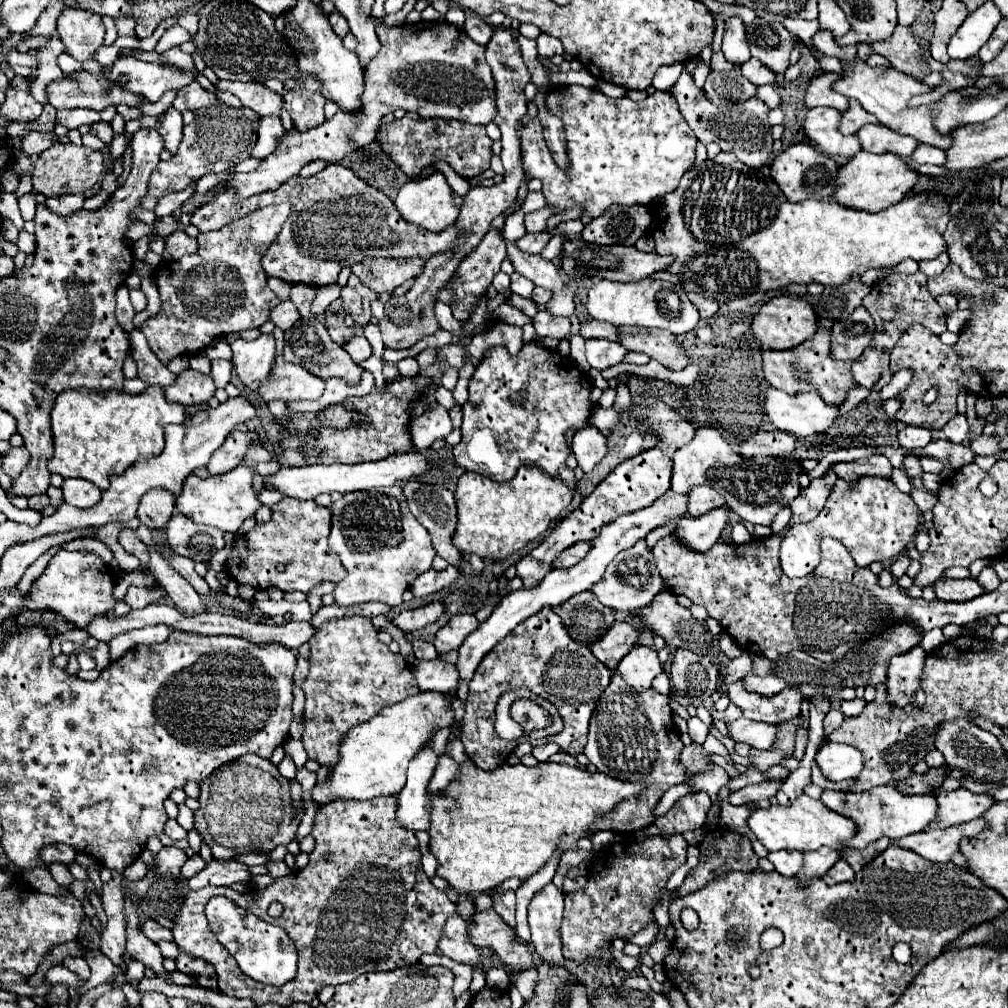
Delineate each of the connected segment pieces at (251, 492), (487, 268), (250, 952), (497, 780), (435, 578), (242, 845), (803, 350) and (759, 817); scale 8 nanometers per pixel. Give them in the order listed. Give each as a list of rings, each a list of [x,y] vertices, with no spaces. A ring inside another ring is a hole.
[[[239,464],[237,468],[221,474],[221,476],[207,476],[199,478],[195,474],[187,476],[183,482],[183,492],[177,496],[177,510],[185,514],[191,520],[197,520],[199,524],[215,526],[223,532],[239,532],[241,524],[247,518],[253,518],[255,512],[261,508],[259,492],[253,488],[253,476],[255,468],[249,464]]]
[[[491,228],[481,244],[471,252],[463,264],[457,268],[457,304],[453,306],[453,316],[465,320],[483,292],[487,292],[493,276],[499,272],[503,258],[507,256],[505,240],[499,228]]]
[[[211,898],[205,908],[205,916],[217,940],[229,950],[229,954],[237,960],[239,968],[247,976],[273,986],[283,986],[285,982],[295,978],[297,950],[283,928],[267,924],[265,920],[245,912],[243,908],[239,908],[227,898]]]
[[[471,760],[461,764],[459,778],[449,784],[441,794],[445,798],[435,798],[431,812],[431,828],[429,828],[429,848],[437,858],[437,874],[445,878],[459,894],[483,894],[501,886],[509,878],[527,880],[537,874],[557,852],[563,854],[567,850],[577,850],[577,842],[581,838],[591,838],[595,830],[591,824],[615,810],[615,806],[629,798],[639,796],[645,784],[621,782],[601,772],[577,770],[567,764],[551,764],[543,762],[535,768],[527,768],[521,762],[515,766],[503,764],[491,772],[479,770]],[[459,800],[461,806],[455,808],[451,802]]]
[[[447,566],[445,570],[427,570],[423,572],[421,576],[417,576],[417,580],[411,584],[411,592],[415,598],[421,598],[421,596],[429,596],[429,594],[435,594],[443,588],[447,588],[455,578],[459,576],[459,570],[455,566]]]
[[[247,754],[229,764],[223,764],[211,776],[207,776],[201,782],[199,804],[201,806],[195,812],[195,830],[211,848],[211,854],[217,862],[235,860],[239,854],[271,852],[279,844],[287,846],[295,838],[295,832],[303,818],[303,808],[297,808],[291,798],[291,780],[283,778],[271,760],[259,758],[255,754]]]
[[[817,328],[817,332],[805,340],[803,344],[791,348],[791,350],[767,350],[763,352],[763,372],[765,380],[787,394],[797,392],[817,392],[825,404],[837,404],[841,406],[847,400],[847,394],[851,388],[857,386],[851,374],[851,360],[833,360],[829,354],[831,348],[831,332],[827,328]]]
[[[801,794],[787,808],[783,808],[779,804],[769,806],[767,810],[757,808],[757,810],[751,812],[747,824],[753,830],[753,834],[757,836],[757,840],[769,852],[773,852],[773,850],[785,850],[785,848],[811,852],[811,850],[817,850],[821,846],[833,848],[837,852],[843,852],[843,850],[849,848],[845,844],[845,840],[849,840],[849,838],[853,838],[857,834],[857,824],[853,824],[853,820],[841,816],[839,812],[833,812],[833,810],[825,808],[825,804],[821,804],[821,800],[809,798],[807,794]]]

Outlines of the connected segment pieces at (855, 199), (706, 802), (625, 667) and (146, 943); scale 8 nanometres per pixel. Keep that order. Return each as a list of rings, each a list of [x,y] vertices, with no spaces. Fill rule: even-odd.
[[[857,152],[845,166],[839,168],[837,180],[835,180],[835,200],[843,206],[867,210],[867,212],[879,212],[883,208],[889,208],[891,204],[897,204],[903,200],[905,194],[909,194],[917,182],[919,174],[907,166],[903,158],[897,154],[871,154],[871,152]]]
[[[705,792],[687,794],[679,798],[663,818],[657,818],[655,824],[661,830],[661,836],[665,838],[673,834],[685,834],[689,830],[697,830],[703,826],[709,808],[711,808],[711,798]]]
[[[635,646],[617,666],[617,672],[623,676],[623,680],[633,686],[635,690],[647,690],[651,688],[653,678],[657,678],[663,672],[663,664],[657,656],[655,648],[647,646]]]
[[[125,892],[125,914],[127,914],[127,946],[125,954],[133,956],[135,960],[140,961],[146,968],[151,968],[155,976],[163,980],[169,980],[169,972],[163,966],[164,957],[157,945],[151,942],[146,936],[143,936],[137,926],[139,926],[139,916],[135,910],[135,904],[131,902],[131,892]]]

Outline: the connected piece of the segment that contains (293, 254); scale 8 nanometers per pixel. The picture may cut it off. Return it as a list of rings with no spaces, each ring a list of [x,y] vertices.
[[[327,164],[323,172],[309,178],[293,176],[277,190],[251,196],[249,200],[233,200],[235,192],[221,192],[215,200],[193,212],[191,222],[195,224],[195,216],[197,220],[221,218],[221,226],[225,226],[231,222],[233,216],[245,216],[269,204],[291,202],[293,212],[283,230],[279,232],[277,240],[267,250],[267,256],[263,258],[263,268],[267,276],[275,276],[293,284],[305,282],[315,288],[337,282],[337,274],[345,264],[349,264],[349,260],[351,264],[357,264],[357,260],[363,258],[421,258],[423,262],[427,262],[435,254],[451,252],[461,236],[461,228],[457,224],[451,224],[439,234],[427,232],[417,226],[413,226],[411,230],[411,224],[407,224],[399,216],[393,202],[381,190],[369,186],[353,170],[341,164]]]

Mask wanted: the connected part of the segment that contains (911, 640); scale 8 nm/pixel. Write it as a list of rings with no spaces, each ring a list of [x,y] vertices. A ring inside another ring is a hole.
[[[895,624],[893,628],[887,628],[883,634],[873,636],[871,640],[863,642],[861,646],[853,648],[851,652],[847,652],[841,660],[835,660],[831,664],[827,662],[819,662],[815,658],[811,658],[807,652],[803,650],[795,650],[789,652],[785,656],[781,656],[779,660],[769,660],[761,654],[755,654],[755,668],[749,676],[745,676],[745,688],[749,692],[757,692],[761,696],[775,696],[777,692],[785,690],[785,688],[797,688],[803,696],[811,698],[813,694],[823,694],[823,696],[833,696],[837,692],[841,692],[841,688],[851,686],[877,686],[881,682],[885,682],[887,676],[887,668],[889,668],[889,660],[895,654],[903,654],[909,648],[917,646],[921,642],[921,634],[911,626],[911,624]]]

